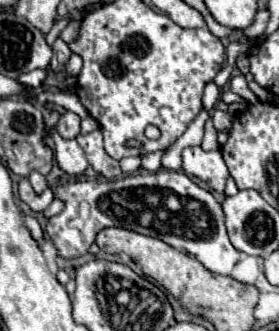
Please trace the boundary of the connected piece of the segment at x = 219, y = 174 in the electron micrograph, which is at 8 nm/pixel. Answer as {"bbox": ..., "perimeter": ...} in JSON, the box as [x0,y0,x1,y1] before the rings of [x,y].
{"bbox":[182,147,230,193],"perimeter":[[[186,147],[182,151],[182,169],[208,183],[216,193],[224,193],[226,179],[230,177],[220,151],[204,151],[202,147]]]}

